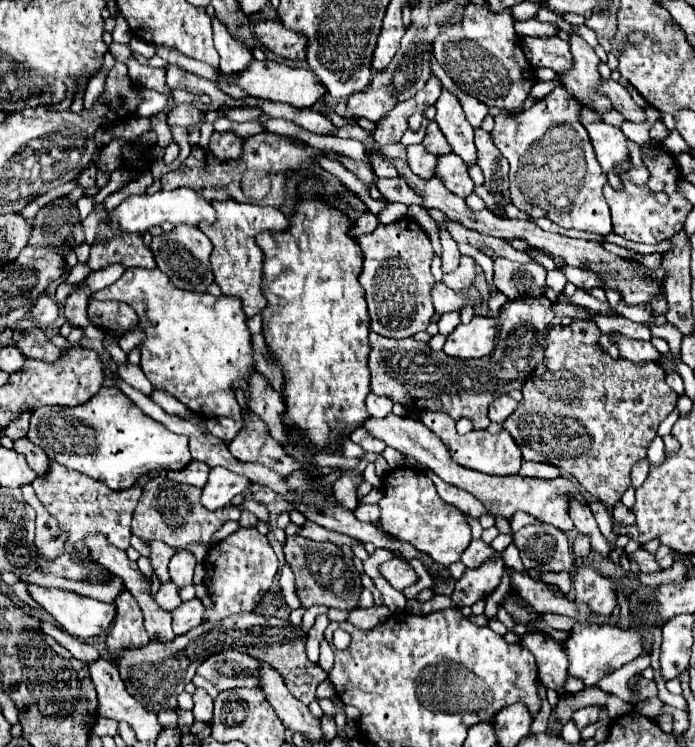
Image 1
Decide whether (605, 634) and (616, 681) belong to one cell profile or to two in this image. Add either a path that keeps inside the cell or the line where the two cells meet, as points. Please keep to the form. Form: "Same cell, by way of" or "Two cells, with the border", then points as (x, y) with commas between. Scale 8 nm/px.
Two cells, with the border (596, 687), (602, 678), (619, 670), (625, 664), (630, 663), (641, 655)

